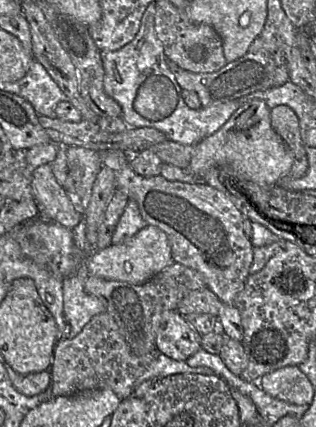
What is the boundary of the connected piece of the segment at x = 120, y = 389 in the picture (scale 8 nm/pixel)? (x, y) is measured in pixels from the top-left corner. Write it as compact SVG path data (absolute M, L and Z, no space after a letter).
M102 312L93 317L75 337L58 340L51 365L51 397L111 389L122 401L133 393L137 378L160 354L156 349L143 356L134 354L114 317Z

